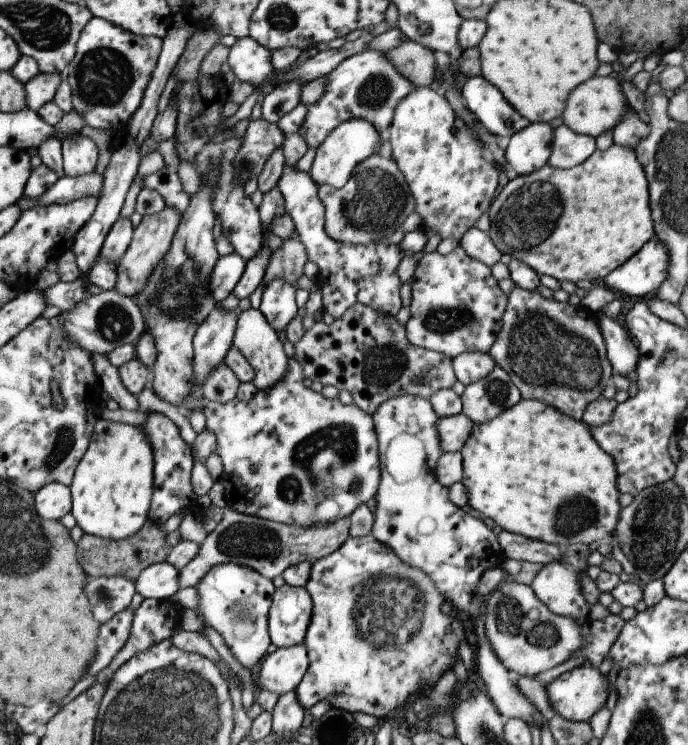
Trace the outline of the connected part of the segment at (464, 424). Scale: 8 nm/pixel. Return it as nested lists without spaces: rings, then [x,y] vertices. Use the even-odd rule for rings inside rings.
[[[462,413],[439,418],[435,422],[435,430],[437,430],[437,438],[439,438],[439,448],[442,453],[453,453],[460,451],[469,436],[471,423]]]

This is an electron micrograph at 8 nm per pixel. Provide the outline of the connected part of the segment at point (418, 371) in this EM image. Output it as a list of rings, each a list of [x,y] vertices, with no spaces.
[[[359,302],[349,306],[345,313],[331,324],[315,321],[313,326],[305,330],[293,344],[293,352],[291,358],[295,360],[297,366],[301,366],[303,378],[319,382],[323,386],[331,385],[337,391],[345,390],[351,395],[352,403],[369,416],[387,398],[406,393],[427,399],[437,390],[451,388],[456,381],[451,368],[451,359],[443,354],[410,345],[403,327],[393,316],[375,312],[373,308],[363,306]]]

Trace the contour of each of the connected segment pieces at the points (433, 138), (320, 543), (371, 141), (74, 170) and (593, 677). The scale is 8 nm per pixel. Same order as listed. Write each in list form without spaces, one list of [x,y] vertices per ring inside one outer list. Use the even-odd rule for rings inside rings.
[[[429,86],[412,87],[397,106],[393,108],[391,125],[389,127],[389,142],[391,143],[391,159],[413,196],[413,211],[423,222],[419,230],[437,234],[439,238],[455,238],[460,240],[465,230],[472,228],[481,214],[488,210],[493,200],[493,194],[498,186],[499,168],[483,160],[482,143],[471,134],[471,128],[456,125],[455,114],[449,108],[447,100],[433,92]]]
[[[223,507],[223,518],[212,532],[205,536],[195,557],[179,570],[179,589],[193,587],[211,566],[233,563],[251,568],[260,576],[273,579],[289,566],[309,562],[328,556],[349,537],[349,518],[341,518],[331,523],[318,523],[309,527],[280,524],[257,516],[240,514],[240,510]]]
[[[349,118],[349,120],[337,124],[319,147],[315,150],[313,164],[306,174],[315,182],[315,185],[328,184],[337,189],[342,188],[349,180],[354,168],[367,160],[369,156],[377,154],[379,146],[379,132],[361,118]]]
[[[79,134],[60,140],[63,174],[67,177],[81,176],[94,171],[98,160],[97,146]]]
[[[591,665],[565,672],[543,685],[543,688],[545,688],[545,696],[555,715],[567,721],[588,722],[595,712],[599,712],[605,706],[607,692],[609,692],[606,676],[600,674],[598,668],[593,668]]]

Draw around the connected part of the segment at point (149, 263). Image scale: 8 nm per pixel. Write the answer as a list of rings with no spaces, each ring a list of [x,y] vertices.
[[[163,206],[163,210],[159,210],[157,214],[149,214],[149,216],[141,216],[141,222],[136,228],[132,229],[131,241],[125,253],[117,263],[117,274],[114,290],[123,296],[131,297],[139,294],[139,290],[145,286],[149,274],[153,272],[153,268],[161,262],[161,258],[165,256],[165,252],[169,250],[171,238],[175,234],[180,215],[169,208]]]

